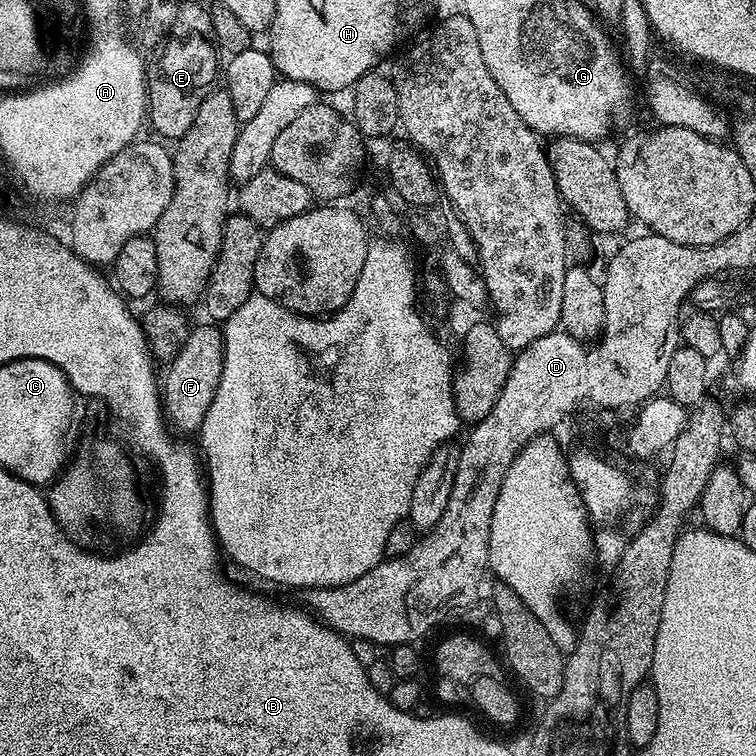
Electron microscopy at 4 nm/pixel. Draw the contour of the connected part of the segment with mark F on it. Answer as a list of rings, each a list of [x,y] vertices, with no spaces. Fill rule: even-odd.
[[[204,322],[201,328],[193,327],[178,350],[178,354],[172,357],[167,365],[168,373],[165,376],[163,373],[162,376],[164,414],[167,423],[177,433],[199,433],[206,418],[206,410],[210,410],[210,402],[214,402],[223,365],[224,338],[221,329],[208,322]]]

